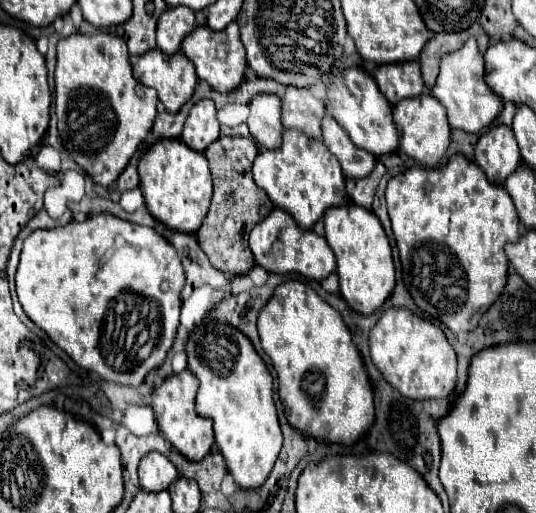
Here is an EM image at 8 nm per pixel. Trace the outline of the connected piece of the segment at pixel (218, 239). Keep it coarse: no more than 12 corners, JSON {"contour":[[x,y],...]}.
{"contour":[[220,137],[204,153],[214,197],[196,239],[210,263],[254,267],[252,227],[274,203],[252,179],[258,145]]}

